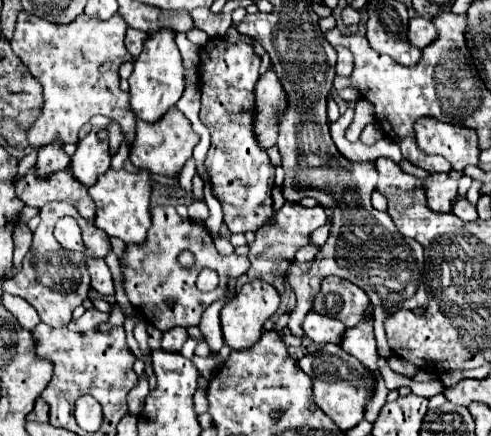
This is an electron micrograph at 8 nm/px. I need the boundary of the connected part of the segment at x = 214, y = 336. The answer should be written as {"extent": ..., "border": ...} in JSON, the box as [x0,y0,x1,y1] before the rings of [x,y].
{"extent":[200,295,230,351],"border":[[[226,295],[224,301],[216,301],[214,305],[210,305],[210,309],[206,309],[206,313],[200,319],[200,331],[204,333],[210,351],[218,351],[224,345],[224,335],[222,335],[222,327],[220,327],[220,309],[230,301],[230,295]]]}

